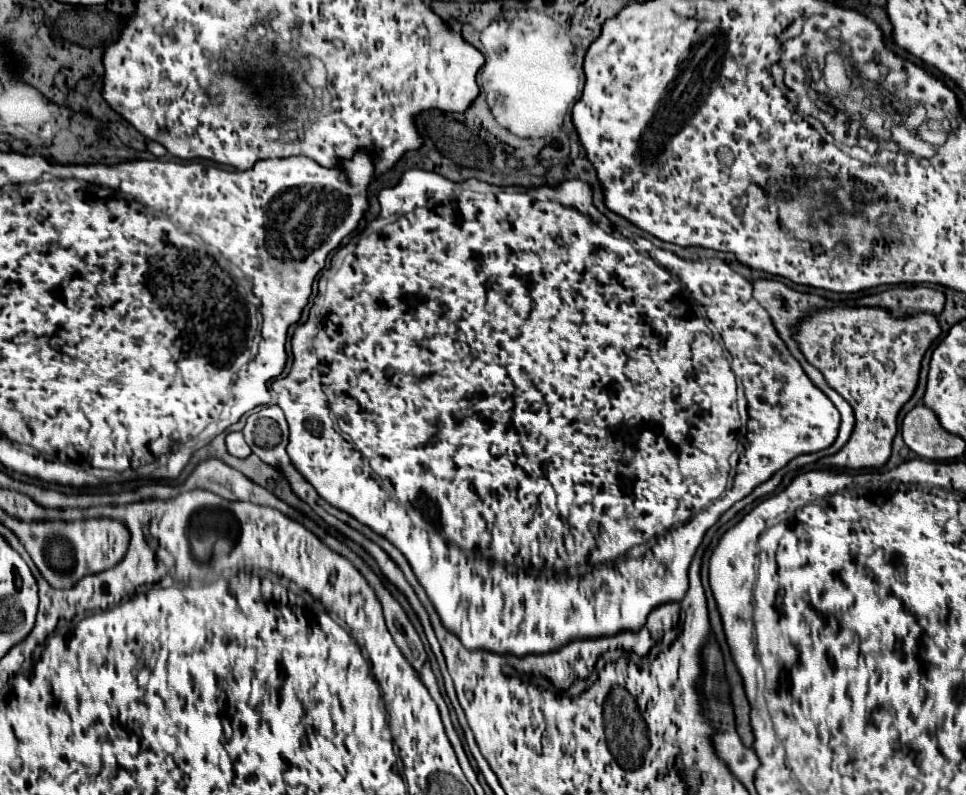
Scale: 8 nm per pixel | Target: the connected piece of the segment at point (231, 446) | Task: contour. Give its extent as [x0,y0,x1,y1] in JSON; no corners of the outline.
[225,433,251,459]

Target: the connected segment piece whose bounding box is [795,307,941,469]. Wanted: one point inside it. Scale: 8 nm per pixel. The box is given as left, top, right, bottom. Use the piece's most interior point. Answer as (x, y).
(873, 362)

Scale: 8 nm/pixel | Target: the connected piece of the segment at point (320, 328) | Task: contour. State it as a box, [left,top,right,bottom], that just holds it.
[273,169,841,657]

